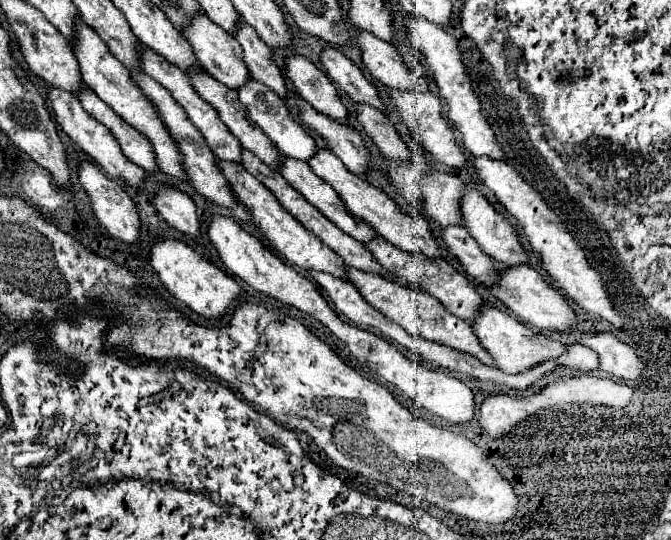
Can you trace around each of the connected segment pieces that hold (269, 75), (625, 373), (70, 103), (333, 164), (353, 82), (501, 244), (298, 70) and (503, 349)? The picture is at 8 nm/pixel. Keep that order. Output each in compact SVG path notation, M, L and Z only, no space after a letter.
M240 20L232 36L242 46L242 54L244 54L244 62L246 62L246 68L250 72L250 78L266 84L268 88L272 88L276 94L280 94L284 98L286 86L284 86L282 72L270 60L270 48L258 38L254 28Z
M582 332L580 342L598 352L600 368L610 372L616 380L636 380L646 366L632 346L618 340L612 332Z
M48 84L48 86L46 86L46 96L48 96L50 104L52 104L56 122L62 126L62 130L64 130L104 172L108 172L112 178L124 178L124 180L126 180L130 186L134 186L134 188L140 186L140 182L142 182L142 178L144 178L144 170L142 170L140 166L136 166L134 162L130 162L130 160L122 154L122 150L120 150L116 138L110 134L110 130L106 130L106 126L102 126L98 120L94 120L92 116L88 116L88 114L82 110L82 106L80 106L80 102L78 102L78 98L76 98L74 94L70 94L70 92L66 92L66 90L54 86L54 84Z
M318 148L314 152L312 158L308 158L308 166L314 170L316 176L320 176L324 182L328 182L338 196L342 198L342 202L346 204L346 208L362 218L378 236L382 236L384 240L388 240L390 244L406 250L406 252L414 252L414 254L424 254L428 258L442 258L442 250L438 248L436 240L432 238L428 220L424 216L406 216L400 212L400 208L396 206L396 202L392 198L388 198L382 190L374 188L372 184L368 184L366 180L362 180L356 174L350 174L346 170L346 166L326 148Z
M326 46L320 52L320 64L324 66L328 78L332 82L338 84L338 88L350 96L350 100L354 102L364 102L370 106L376 106L378 110L386 112L376 88L362 76L360 68L348 60L342 50L334 48L334 46Z
M472 186L464 188L464 194L460 198L460 214L462 214L462 224L464 228L470 232L470 236L478 242L478 246L490 254L490 258L494 258L498 264L504 266L516 266L516 264L526 264L528 254L526 250L520 246L516 230L512 228L512 224L508 220L504 220L492 206L490 202Z
M288 56L284 60L284 66L288 80L308 104L312 104L322 114L332 116L338 122L346 122L346 108L340 102L334 84L326 78L322 70L318 70L304 56Z
M484 304L478 310L476 318L470 320L470 326L472 326L474 334L478 336L480 344L484 346L484 350L494 358L498 368L506 370L508 374L516 374L516 372L522 372L522 370L538 364L538 362L544 362L548 358L556 358L566 350L566 346L560 344L558 340L552 340L552 338L528 328L526 324L518 322L508 312L502 312L490 304Z

